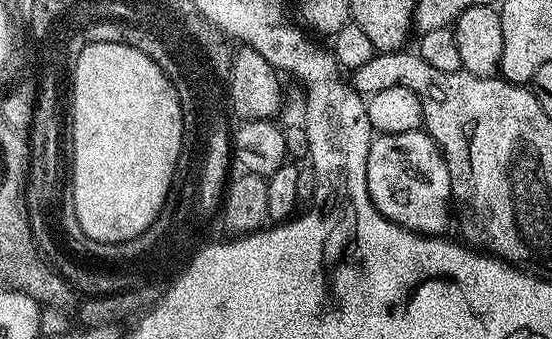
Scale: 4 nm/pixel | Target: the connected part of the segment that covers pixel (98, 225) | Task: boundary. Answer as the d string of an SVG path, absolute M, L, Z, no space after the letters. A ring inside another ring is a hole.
M124 42L89 43L77 58L75 66L74 82L71 90L71 109L73 118L72 146L75 149L74 162L72 164L72 196L77 220L84 230L84 239L92 243L127 242L127 234L145 232L155 218L162 212L167 203L167 195L172 193L175 179L178 156L183 146L183 120L182 108L178 100L178 94L173 84L167 79L167 73L156 64L145 52L128 46Z

